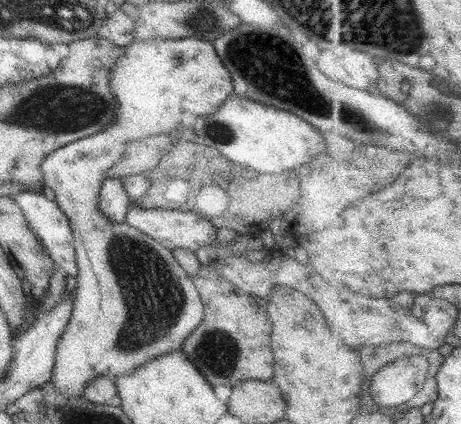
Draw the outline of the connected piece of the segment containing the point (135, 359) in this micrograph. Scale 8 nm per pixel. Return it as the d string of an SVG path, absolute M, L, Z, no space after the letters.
M193 37L181 39L157 38L149 39L149 41L131 41L131 43L124 48L123 54L115 59L115 65L111 67L111 75L109 75L109 79L107 79L107 86L111 88L112 95L115 96L117 107L119 107L119 110L116 112L114 123L100 133L95 133L94 135L83 137L71 143L66 143L55 149L55 151L49 153L40 164L45 187L50 188L54 192L55 203L59 206L63 214L67 216L67 220L69 220L76 265L78 267L77 275L74 277L76 279L76 286L71 307L71 315L69 315L69 319L67 319L67 325L65 325L63 333L61 333L59 339L57 339L53 372L51 378L47 381L47 386L45 386L45 388L53 388L55 392L61 392L63 396L81 396L87 382L100 377L100 375L104 375L104 377L113 375L116 378L121 375L130 375L135 368L147 362L147 360L161 354L179 350L187 335L189 335L203 319L204 307L203 303L201 303L199 293L197 289L195 289L191 277L188 276L179 263L175 261L171 250L163 247L161 243L157 243L157 241L146 237L143 233L128 227L125 222L113 223L111 219L107 219L107 217L99 211L97 198L99 197L99 186L105 179L105 171L109 171L110 168L118 162L119 157L123 154L123 150L125 150L125 146L127 146L127 142L144 139L151 135L161 135L161 133L167 133L167 131L173 131L173 129L177 127L177 121L181 120L181 113L185 113L185 111L189 111L189 113L193 113L193 115L213 114L219 108L219 105L227 100L229 95L232 95L233 82L231 81L231 76L227 69L225 69L225 66L223 66L223 62L217 57L212 42Z

